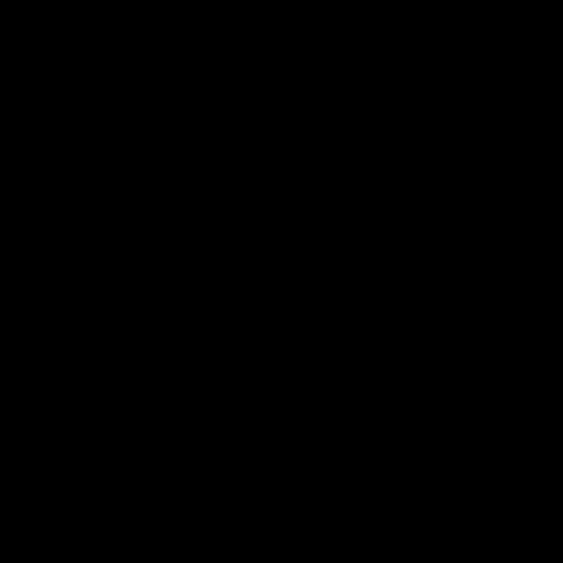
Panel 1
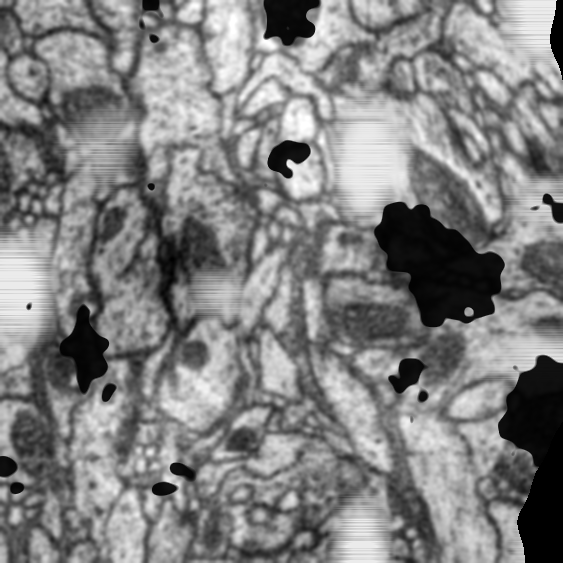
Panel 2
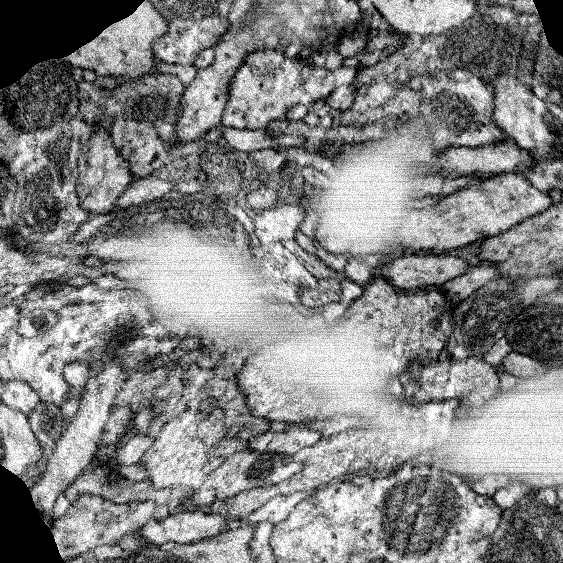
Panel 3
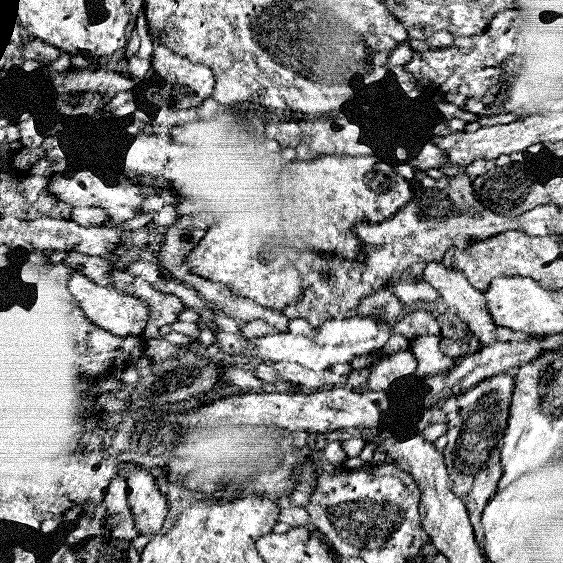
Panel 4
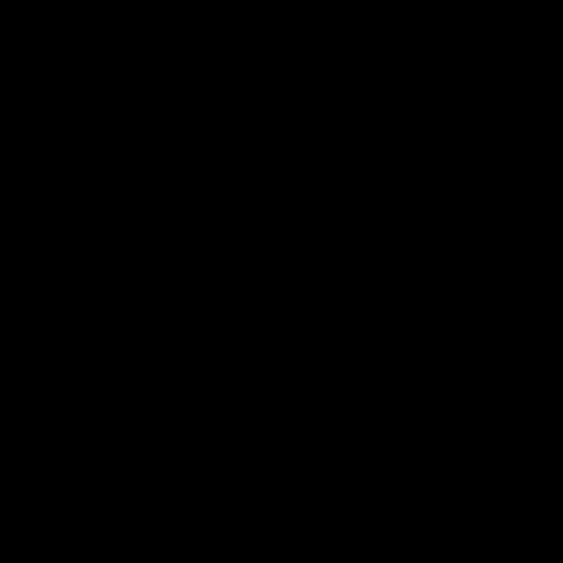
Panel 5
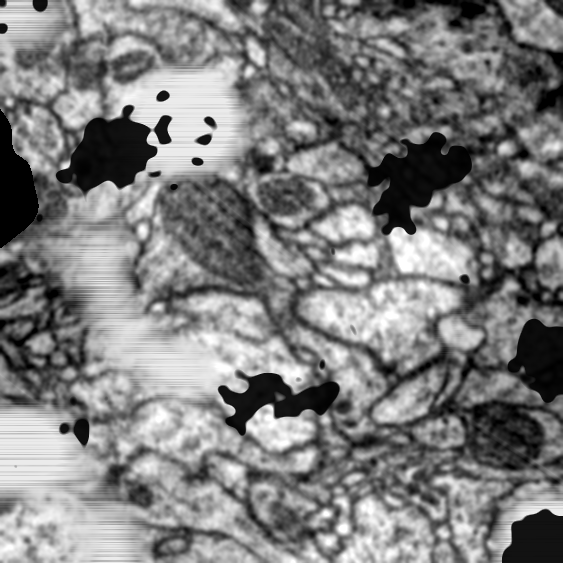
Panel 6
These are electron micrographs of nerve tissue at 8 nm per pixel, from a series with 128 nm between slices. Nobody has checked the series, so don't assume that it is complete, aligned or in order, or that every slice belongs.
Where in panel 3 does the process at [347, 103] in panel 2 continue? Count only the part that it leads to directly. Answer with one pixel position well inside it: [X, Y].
[263, 92]

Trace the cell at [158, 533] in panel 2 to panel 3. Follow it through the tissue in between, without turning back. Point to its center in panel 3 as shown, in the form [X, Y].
[99, 479]

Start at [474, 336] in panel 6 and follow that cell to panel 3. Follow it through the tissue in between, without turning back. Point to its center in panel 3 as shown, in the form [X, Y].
[413, 270]

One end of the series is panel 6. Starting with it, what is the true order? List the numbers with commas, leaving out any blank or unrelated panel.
6, 3, 4, 2

